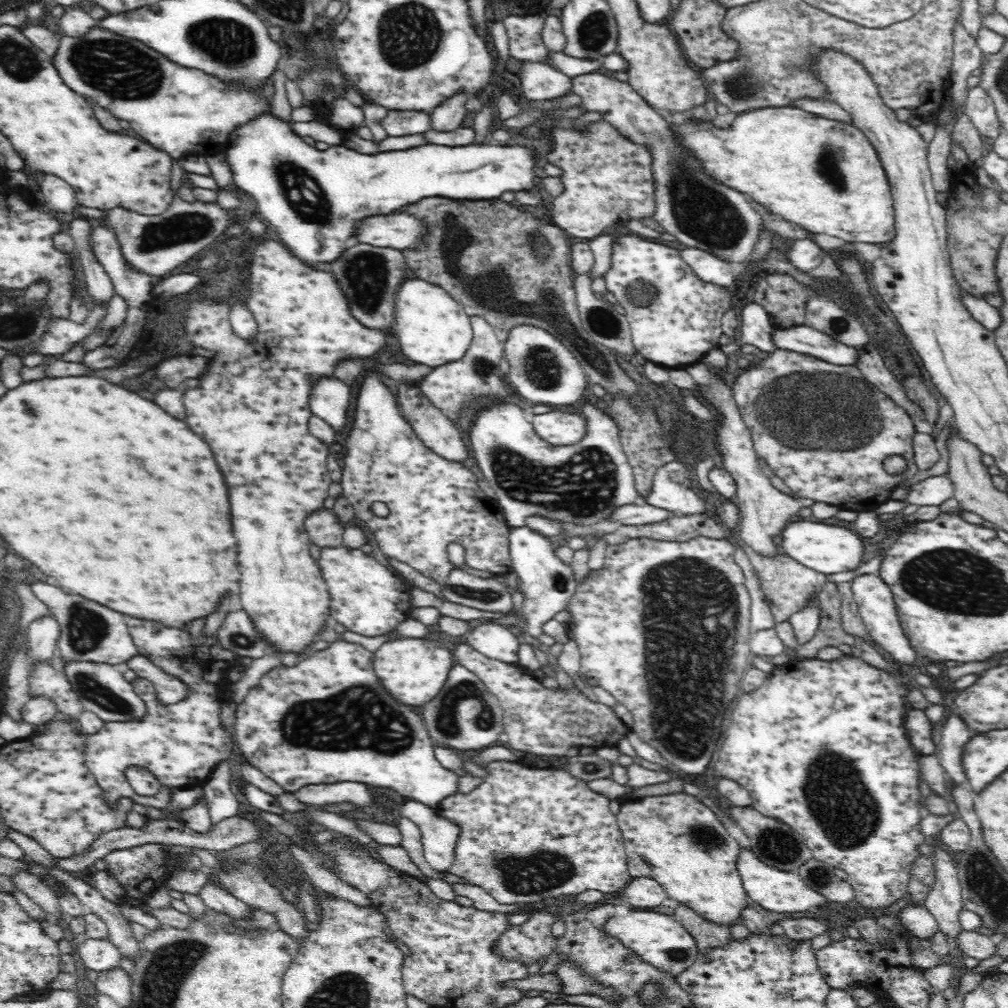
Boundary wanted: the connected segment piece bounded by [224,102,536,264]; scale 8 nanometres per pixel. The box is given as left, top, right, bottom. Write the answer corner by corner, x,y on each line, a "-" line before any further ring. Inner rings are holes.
268,103
268,108
264,112
260,112
259,116
256,116
253,120
248,120
247,124
240,124
240,127
237,127
235,131
228,136
228,147
232,152
225,152
224,157
226,157
226,163
230,169
230,175
232,182
247,192
252,194
258,202
258,210
262,214
261,218
270,222
278,232
280,232
280,238
282,242
286,244
286,248
290,248
292,255
299,258
302,262
331,262
340,258
342,250
346,248
344,242
348,238
354,236
354,228
359,226
359,223
363,219
367,219
370,216
376,215
389,215
394,213
394,210
402,208
415,202
418,202
420,199
430,198
430,197
446,197
456,200
470,200
470,201
483,201
490,200
494,197
500,197
504,192
508,190
530,190
534,188
534,182
530,180
532,176
532,170
536,166
536,156
534,156
534,150
530,148
524,148
524,146
510,146
510,145
500,145
500,146
488,146
487,144
478,144
472,143
464,146
447,146
447,145
438,145
426,143
422,146
414,146
414,148
406,148
406,150
390,151
390,152
380,152
380,154
364,154
361,152
356,152
350,148
344,148
342,154
330,154
330,152
324,152
318,150
315,146
312,146
302,139
302,136
298,136
293,131
293,126
291,125
293,121
283,120
280,117
272,113
271,103

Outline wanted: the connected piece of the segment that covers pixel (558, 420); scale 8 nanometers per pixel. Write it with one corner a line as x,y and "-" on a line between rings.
552,410
530,416
530,421
538,437
556,447
580,443
587,432
585,417
577,413

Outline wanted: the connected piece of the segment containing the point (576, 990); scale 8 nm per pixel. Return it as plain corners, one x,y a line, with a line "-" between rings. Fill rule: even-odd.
560,963
555,973
563,982
561,992
567,995
584,994
584,992
593,992
600,998
610,998
614,989
610,987
602,987
598,983
592,981
588,975
584,975
576,965
572,963

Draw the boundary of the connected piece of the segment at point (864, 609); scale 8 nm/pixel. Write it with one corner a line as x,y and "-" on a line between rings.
862,574
854,578
851,582
853,592
853,600
857,604
857,612
863,619
867,632
875,642
884,648
884,652
890,654
890,658
896,660
896,665
907,667
918,661
918,654
914,652
914,648
910,644
909,638
906,638
903,628
901,627
895,600
892,591
882,581
880,574

